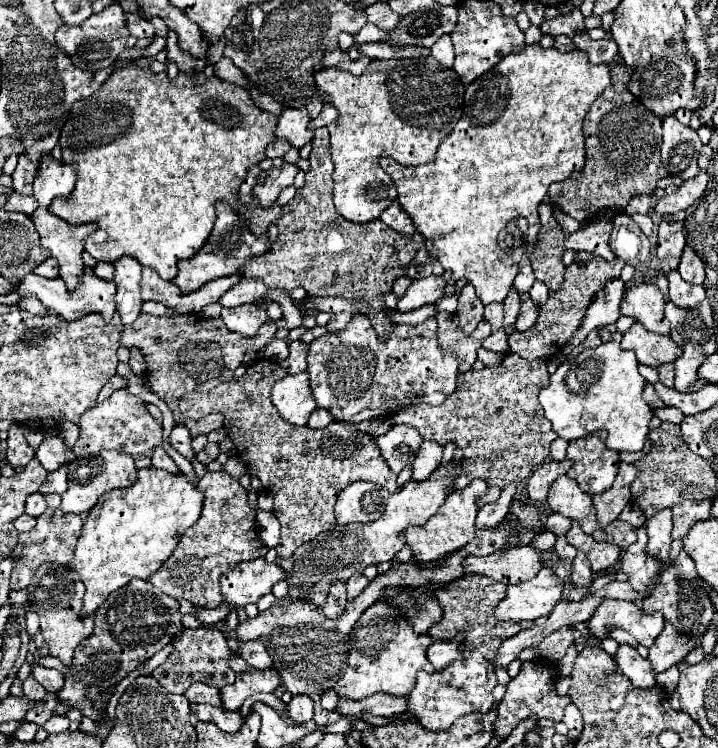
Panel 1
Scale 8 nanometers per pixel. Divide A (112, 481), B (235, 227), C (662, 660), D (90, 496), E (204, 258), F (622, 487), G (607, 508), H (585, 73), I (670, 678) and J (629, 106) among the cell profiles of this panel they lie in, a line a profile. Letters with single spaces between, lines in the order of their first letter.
A D
B E
C
F G
H
I
J

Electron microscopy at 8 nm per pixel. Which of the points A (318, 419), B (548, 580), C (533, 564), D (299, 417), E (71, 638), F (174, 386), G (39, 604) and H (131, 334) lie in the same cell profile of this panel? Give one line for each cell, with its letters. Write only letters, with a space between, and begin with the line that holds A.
A
B
C
D
E G
F H

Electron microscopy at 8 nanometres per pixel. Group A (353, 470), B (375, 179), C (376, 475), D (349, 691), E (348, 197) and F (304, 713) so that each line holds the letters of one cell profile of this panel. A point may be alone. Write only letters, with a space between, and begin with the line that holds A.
A C
B E
D
F

